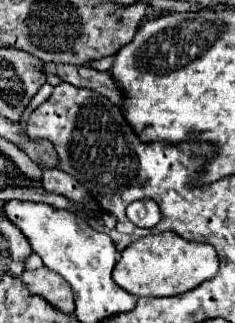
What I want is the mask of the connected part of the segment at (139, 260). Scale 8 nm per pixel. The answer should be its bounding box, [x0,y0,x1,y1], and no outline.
[113,231,219,297]

